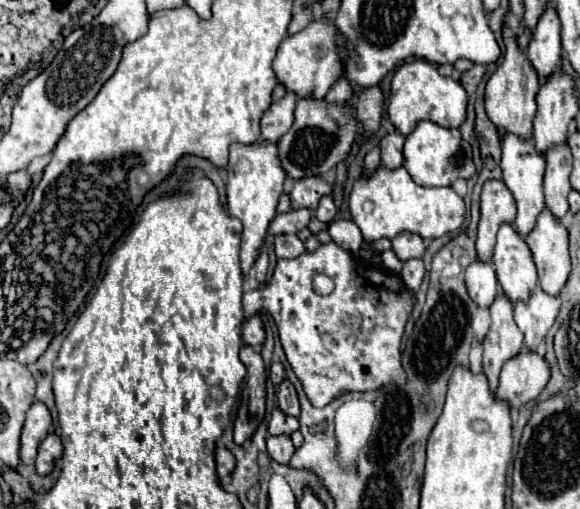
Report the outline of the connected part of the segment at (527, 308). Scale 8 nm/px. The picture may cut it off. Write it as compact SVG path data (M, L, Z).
M537 287L527 301L515 303L515 323L525 335L525 347L531 347L531 351L537 349L555 323L559 307L561 297L547 295L541 287Z

